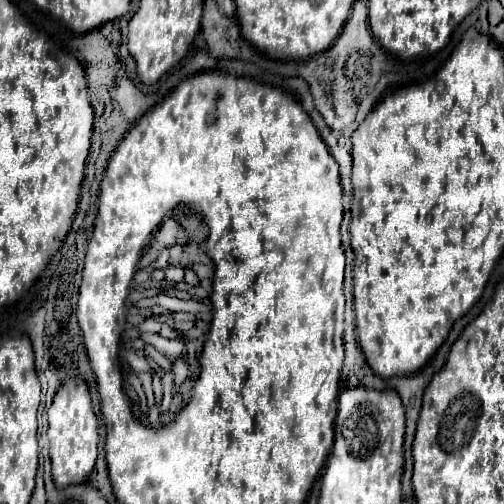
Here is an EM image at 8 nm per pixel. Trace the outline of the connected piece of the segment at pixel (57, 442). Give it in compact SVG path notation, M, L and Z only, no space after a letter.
M84 379L66 381L54 395L54 401L48 409L48 439L50 439L50 461L52 475L58 487L70 483L82 483L94 469L96 449L98 449L98 423L92 411L90 389Z

